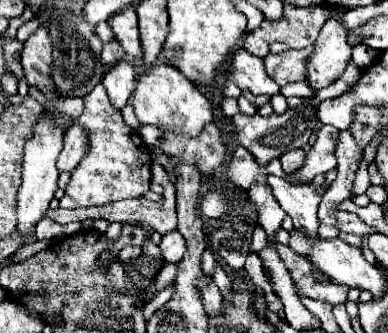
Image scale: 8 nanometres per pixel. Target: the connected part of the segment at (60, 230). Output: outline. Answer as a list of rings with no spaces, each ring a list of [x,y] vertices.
[[[42,218],[42,222],[38,222],[36,226],[36,238],[38,240],[52,240],[52,238],[64,238],[70,234],[76,234],[82,230],[82,224],[78,222],[78,226],[74,222],[70,224],[58,224],[50,218]]]

